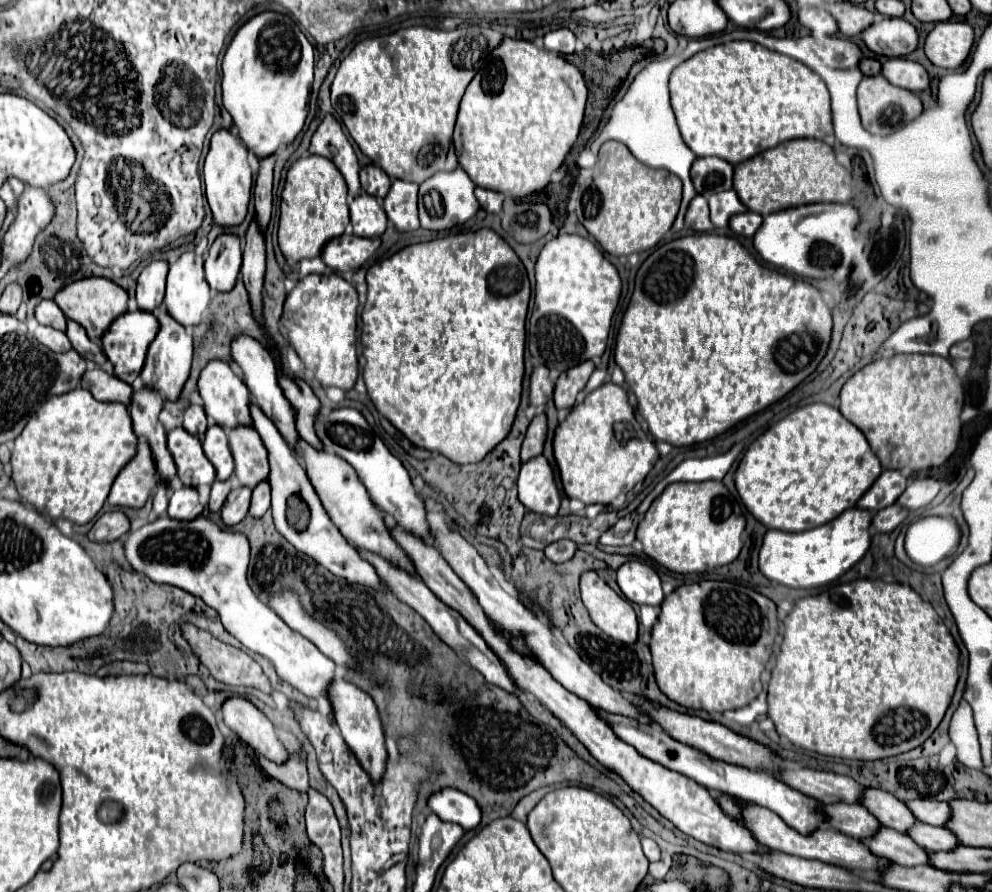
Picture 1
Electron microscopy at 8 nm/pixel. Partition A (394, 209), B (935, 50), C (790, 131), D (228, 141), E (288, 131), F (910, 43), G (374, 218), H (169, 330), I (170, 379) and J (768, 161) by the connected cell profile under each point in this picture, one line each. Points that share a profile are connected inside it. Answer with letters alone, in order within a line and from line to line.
A
B
C
D
E
F
G
H I
J

